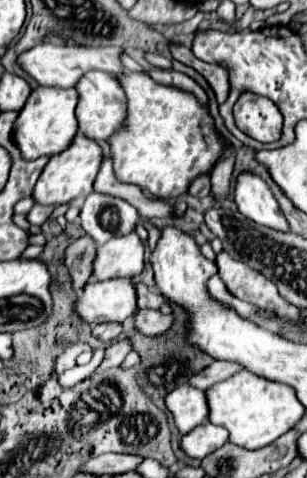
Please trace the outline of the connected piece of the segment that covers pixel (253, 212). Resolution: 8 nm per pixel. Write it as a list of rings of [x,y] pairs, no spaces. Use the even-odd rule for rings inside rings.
[[[252,172],[238,174],[236,188],[234,188],[234,202],[238,210],[250,220],[256,220],[258,224],[264,224],[282,232],[290,232],[288,222],[280,212],[278,200],[274,198],[270,186],[260,176],[254,176]]]

